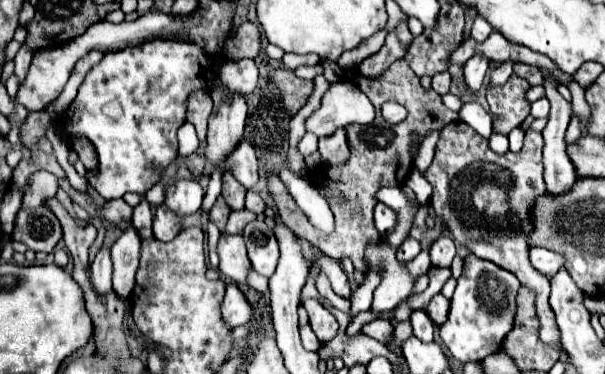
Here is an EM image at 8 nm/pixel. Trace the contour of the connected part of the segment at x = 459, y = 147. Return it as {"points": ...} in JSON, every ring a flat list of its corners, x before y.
{"points":[[456,121,440,131,434,163,424,177,432,185,430,207,446,225,452,239,468,247,480,259,492,261,498,267,514,273,524,287,536,295,536,313,540,321,542,343,560,345,560,331,554,321,554,311,548,305,550,281,534,271,528,259,530,233,534,229,532,207,544,195,542,179,542,133,526,131,526,141,520,153,506,151,502,155,488,147,488,139,478,135,470,125]]}

